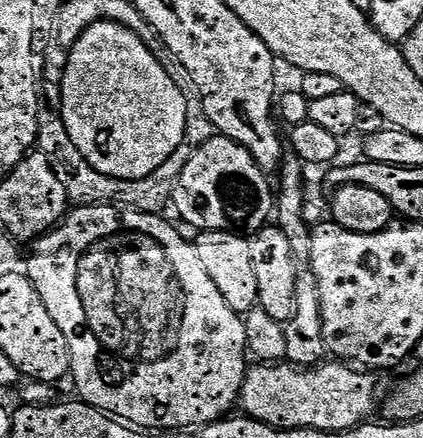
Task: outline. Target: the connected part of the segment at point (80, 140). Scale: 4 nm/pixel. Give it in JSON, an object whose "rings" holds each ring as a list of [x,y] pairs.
{"rings":[[[113,19],[95,20],[81,33],[67,53],[69,62],[61,77],[59,112],[69,137],[81,152],[90,170],[107,178],[141,179],[151,175],[171,151],[183,143],[187,123],[187,103],[179,87],[171,79],[168,68],[128,29]]]}

